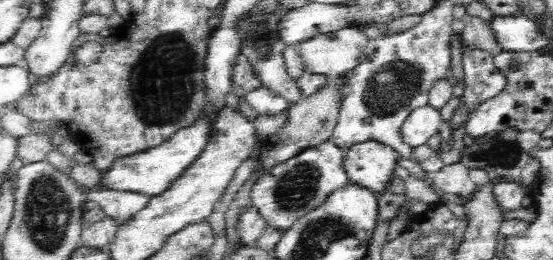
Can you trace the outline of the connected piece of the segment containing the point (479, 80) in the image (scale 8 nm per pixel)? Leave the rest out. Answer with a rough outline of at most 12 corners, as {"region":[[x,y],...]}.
{"region":[[488,52],[463,54],[466,86],[452,129],[500,93],[505,76]]}

